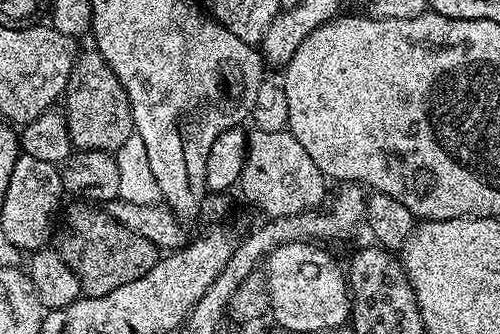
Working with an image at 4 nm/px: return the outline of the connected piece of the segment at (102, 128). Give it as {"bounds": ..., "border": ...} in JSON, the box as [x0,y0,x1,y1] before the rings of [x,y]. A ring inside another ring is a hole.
{"bounds":[63,51,135,153],"border":[[[96,51],[78,52],[77,62],[73,65],[63,94],[64,105],[63,114],[74,150],[113,153],[123,147],[123,143],[127,143],[129,136],[135,132],[127,93],[123,91],[115,71],[111,71],[103,55]]]}

